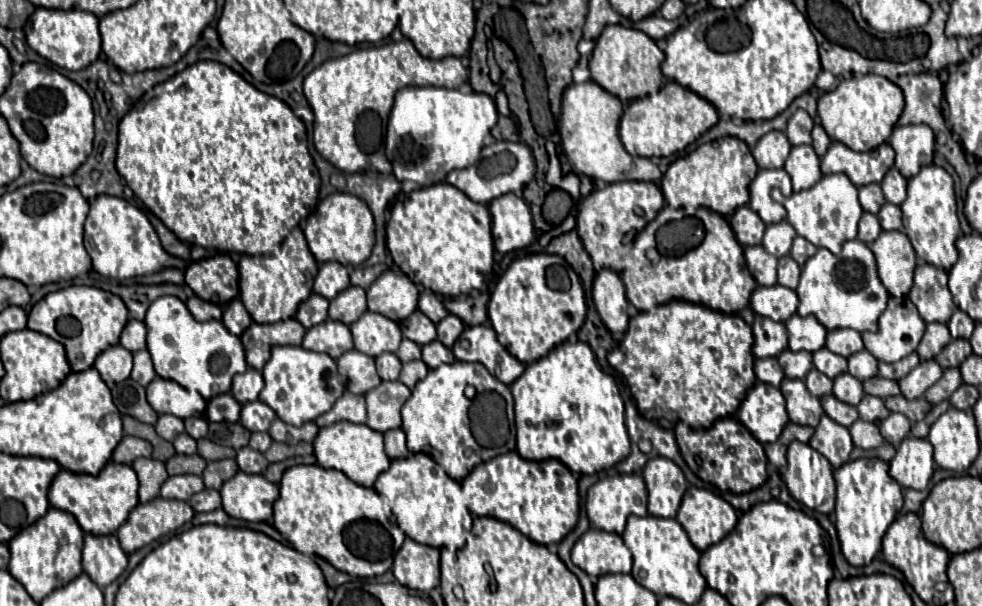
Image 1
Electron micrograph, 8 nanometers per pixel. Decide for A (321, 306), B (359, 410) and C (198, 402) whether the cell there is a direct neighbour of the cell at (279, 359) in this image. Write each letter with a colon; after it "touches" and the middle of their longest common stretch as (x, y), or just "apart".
A: apart
B: touches (331, 406)
C: apart

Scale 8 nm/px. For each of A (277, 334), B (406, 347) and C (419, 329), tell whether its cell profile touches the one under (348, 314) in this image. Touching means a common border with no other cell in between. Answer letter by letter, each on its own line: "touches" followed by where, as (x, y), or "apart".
A: apart
B: apart
C: apart

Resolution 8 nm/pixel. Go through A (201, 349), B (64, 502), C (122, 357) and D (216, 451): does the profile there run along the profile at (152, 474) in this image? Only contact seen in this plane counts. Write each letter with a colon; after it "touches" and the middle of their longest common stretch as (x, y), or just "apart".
A: apart
B: touches (138, 482)
C: apart
D: apart

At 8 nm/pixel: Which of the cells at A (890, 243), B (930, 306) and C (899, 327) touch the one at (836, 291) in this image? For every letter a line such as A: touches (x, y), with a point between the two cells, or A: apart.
A: touches (877, 272)
B: apart
C: touches (878, 319)

